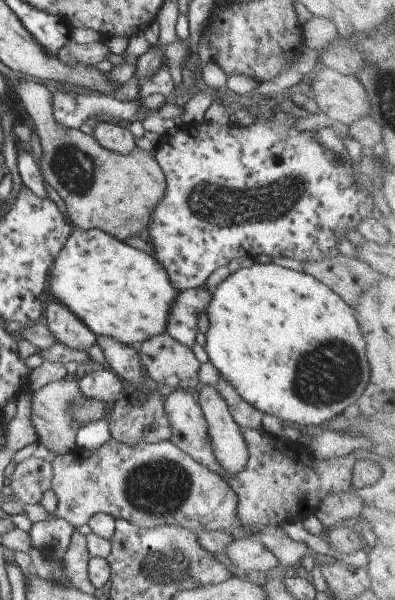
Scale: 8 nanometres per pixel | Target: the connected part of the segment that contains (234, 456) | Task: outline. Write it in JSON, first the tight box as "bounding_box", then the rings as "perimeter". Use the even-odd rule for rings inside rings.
{"bounding_box":[197,386,247,474],"perimeter":[[[202,386],[197,403],[206,422],[206,434],[214,460],[220,464],[220,470],[223,474],[236,474],[244,470],[247,462],[246,442],[222,396],[216,394],[214,386]]]}

